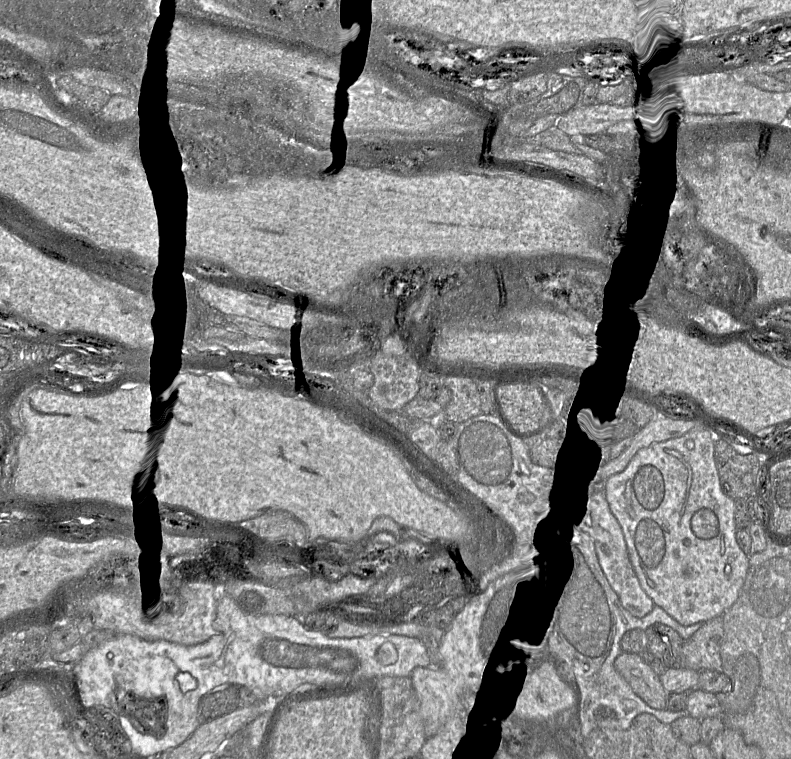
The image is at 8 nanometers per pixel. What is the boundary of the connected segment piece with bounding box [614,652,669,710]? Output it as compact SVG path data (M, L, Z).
M622 652L614 666L648 706L657 710L667 708L669 693L663 687L660 676L645 663L641 655Z

